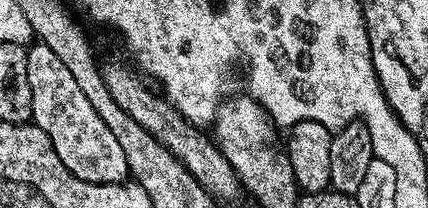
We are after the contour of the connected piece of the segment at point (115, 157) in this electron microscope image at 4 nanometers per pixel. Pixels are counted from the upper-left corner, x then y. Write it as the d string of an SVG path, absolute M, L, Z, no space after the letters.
M35 42L27 50L28 57L28 86L32 89L32 113L35 127L44 129L54 146L56 157L64 161L64 165L80 181L89 183L120 183L129 176L128 161L124 161L124 149L120 149L120 144L116 142L104 121L96 109L92 109L92 104L88 102L88 97L84 97L84 92L80 85L72 78L72 73L48 49L48 45Z

